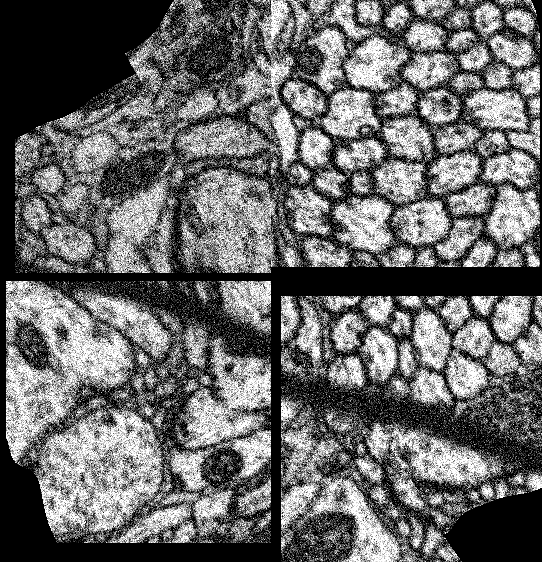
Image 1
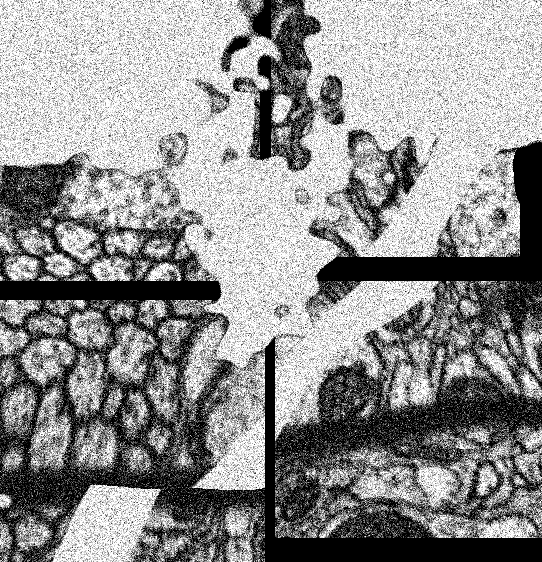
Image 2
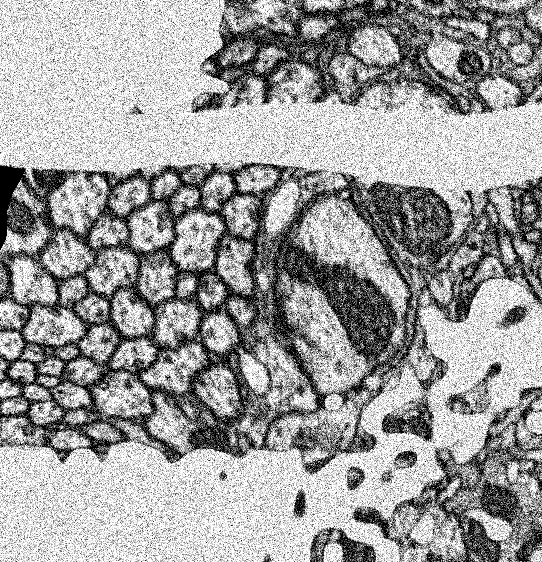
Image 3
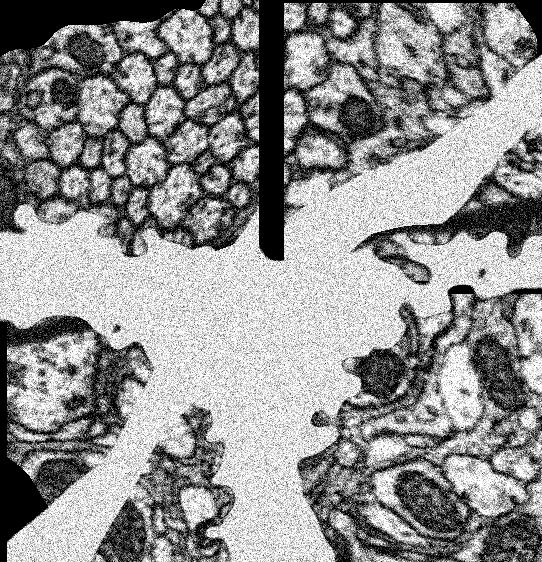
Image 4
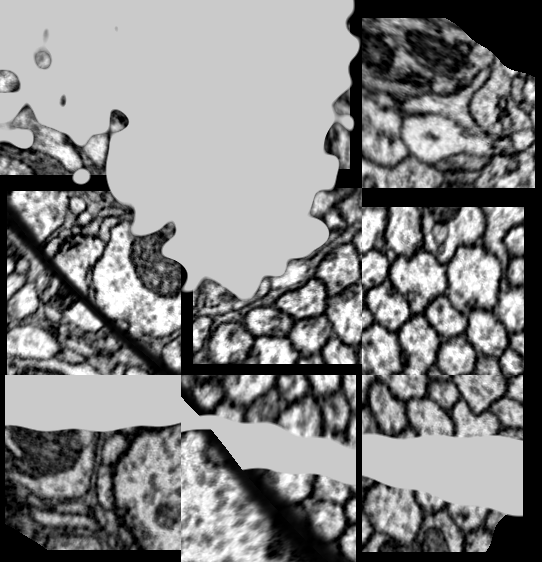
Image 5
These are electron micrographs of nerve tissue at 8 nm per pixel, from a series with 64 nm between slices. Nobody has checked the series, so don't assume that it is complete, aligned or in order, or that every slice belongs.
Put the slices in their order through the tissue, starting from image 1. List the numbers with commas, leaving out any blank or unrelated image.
1, 5, 4, 2, 3

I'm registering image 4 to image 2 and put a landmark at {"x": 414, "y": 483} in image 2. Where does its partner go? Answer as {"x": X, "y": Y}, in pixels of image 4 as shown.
{"x": 538, "y": 351}

